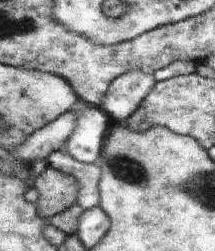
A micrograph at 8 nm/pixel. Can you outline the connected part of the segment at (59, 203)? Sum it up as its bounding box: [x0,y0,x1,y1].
[34,166,78,219]

